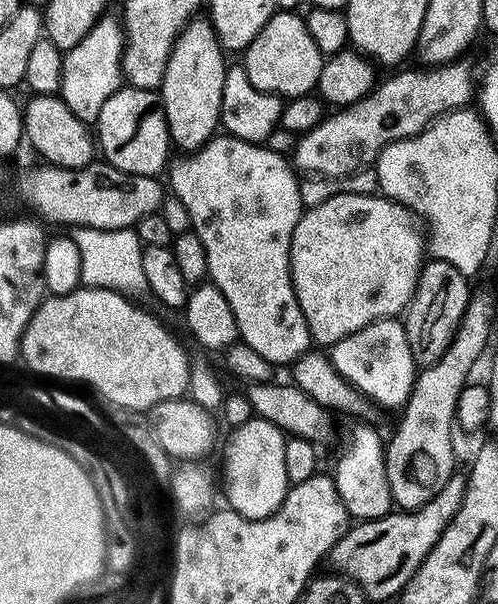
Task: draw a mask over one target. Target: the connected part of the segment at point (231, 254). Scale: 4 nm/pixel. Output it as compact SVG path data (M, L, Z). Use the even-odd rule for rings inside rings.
M215 134L198 151L191 151L182 157L184 157L183 160L176 162L174 160L169 165L170 184L168 180L168 188L184 204L185 209L190 215L188 221L189 227L198 235L200 242L204 242L204 251L208 254L209 283L215 284L220 290L220 294L224 294L224 298L228 298L228 306L232 306L232 314L235 314L239 339L273 366L279 366L279 364L291 365L299 357L308 353L313 343L310 331L308 330L307 319L304 318L304 310L300 310L300 302L294 293L292 274L290 273L292 236L304 211L301 202L300 180L294 177L296 172L292 167L291 161L283 153L274 152L261 143L250 143L229 134Z

